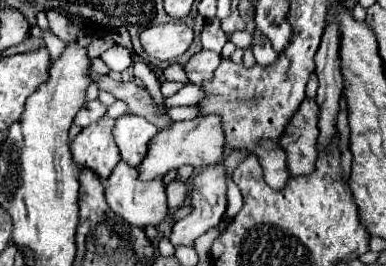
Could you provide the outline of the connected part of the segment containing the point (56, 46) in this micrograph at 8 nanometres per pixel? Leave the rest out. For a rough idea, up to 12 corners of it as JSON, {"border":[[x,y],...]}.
{"border":[[42,30],[50,54],[50,62],[58,59],[66,42],[50,30]]}

